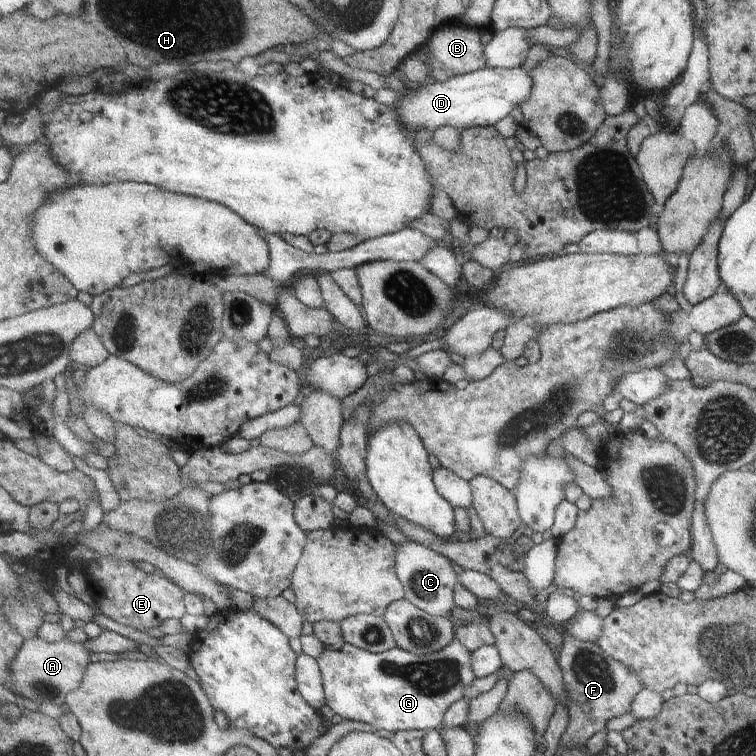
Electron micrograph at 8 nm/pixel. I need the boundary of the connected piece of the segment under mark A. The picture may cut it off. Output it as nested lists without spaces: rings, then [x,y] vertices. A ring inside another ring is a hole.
[[[39,636],[27,639],[21,650],[12,660],[12,677],[14,688],[20,698],[29,698],[35,704],[45,703],[66,705],[66,696],[72,690],[78,689],[83,682],[85,673],[91,665],[90,651],[83,644],[75,644],[69,640],[60,643],[48,643]]]

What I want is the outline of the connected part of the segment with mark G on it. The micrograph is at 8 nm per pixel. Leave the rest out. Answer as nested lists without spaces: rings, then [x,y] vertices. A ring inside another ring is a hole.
[[[454,640],[442,651],[418,655],[397,646],[382,653],[370,653],[351,643],[342,647],[326,647],[318,660],[326,689],[326,704],[347,720],[367,722],[374,730],[399,731],[439,730],[447,708],[463,698],[463,690],[473,684],[472,652],[460,640]]]

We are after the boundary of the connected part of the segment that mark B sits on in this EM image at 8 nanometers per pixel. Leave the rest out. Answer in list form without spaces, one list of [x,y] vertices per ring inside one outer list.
[[[460,23],[440,26],[427,42],[433,59],[450,74],[466,75],[488,66],[481,29]]]

